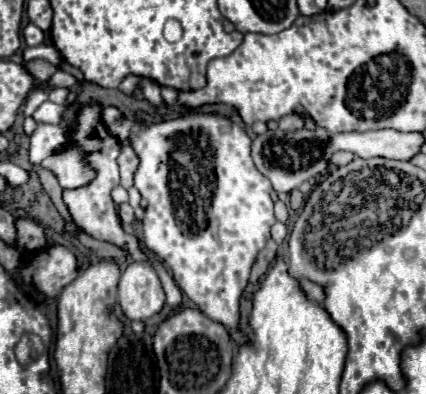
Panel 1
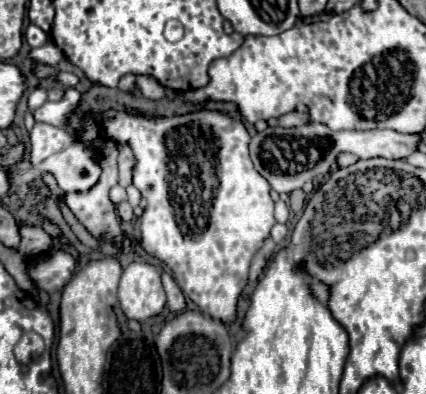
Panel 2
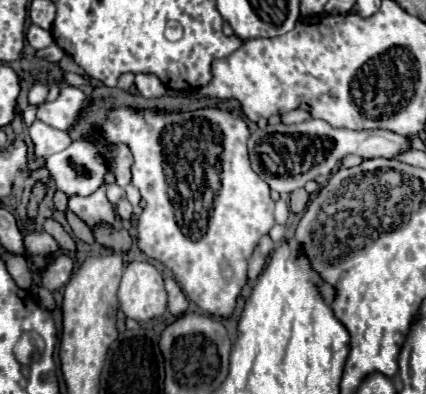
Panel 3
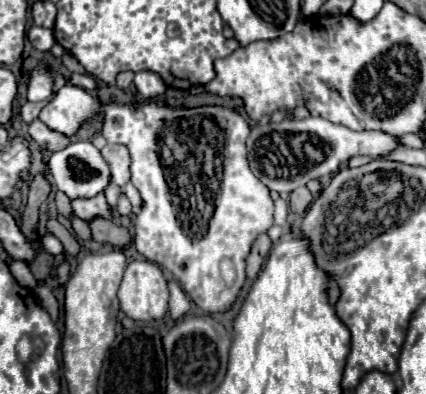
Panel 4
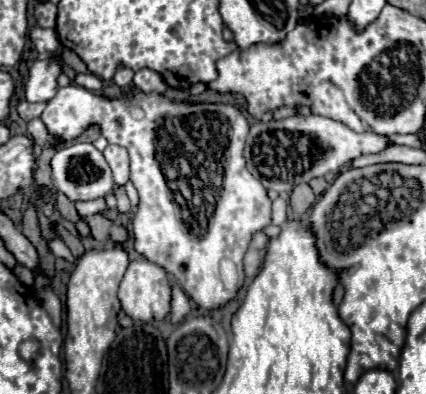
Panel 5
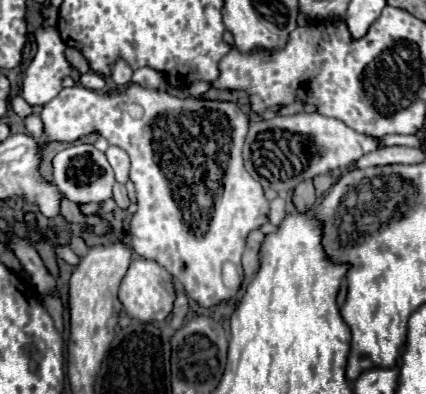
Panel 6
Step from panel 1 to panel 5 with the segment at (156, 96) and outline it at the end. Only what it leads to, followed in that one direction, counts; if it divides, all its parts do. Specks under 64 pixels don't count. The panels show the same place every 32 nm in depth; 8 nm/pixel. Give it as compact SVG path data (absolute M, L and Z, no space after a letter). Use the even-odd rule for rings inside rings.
M142 68L134 74L134 84L144 92L164 92L166 82L158 72L152 72L150 68Z

